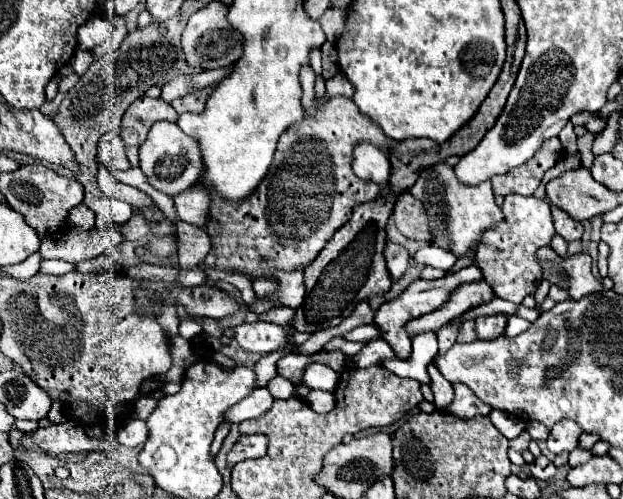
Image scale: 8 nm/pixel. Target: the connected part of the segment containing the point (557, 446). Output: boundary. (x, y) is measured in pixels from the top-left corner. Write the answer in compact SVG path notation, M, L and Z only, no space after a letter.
M561 419L559 423L555 423L549 431L549 437L547 437L547 449L553 451L555 455L559 453L569 453L577 447L577 441L579 441L579 435L583 431L579 429L579 425L571 419Z

